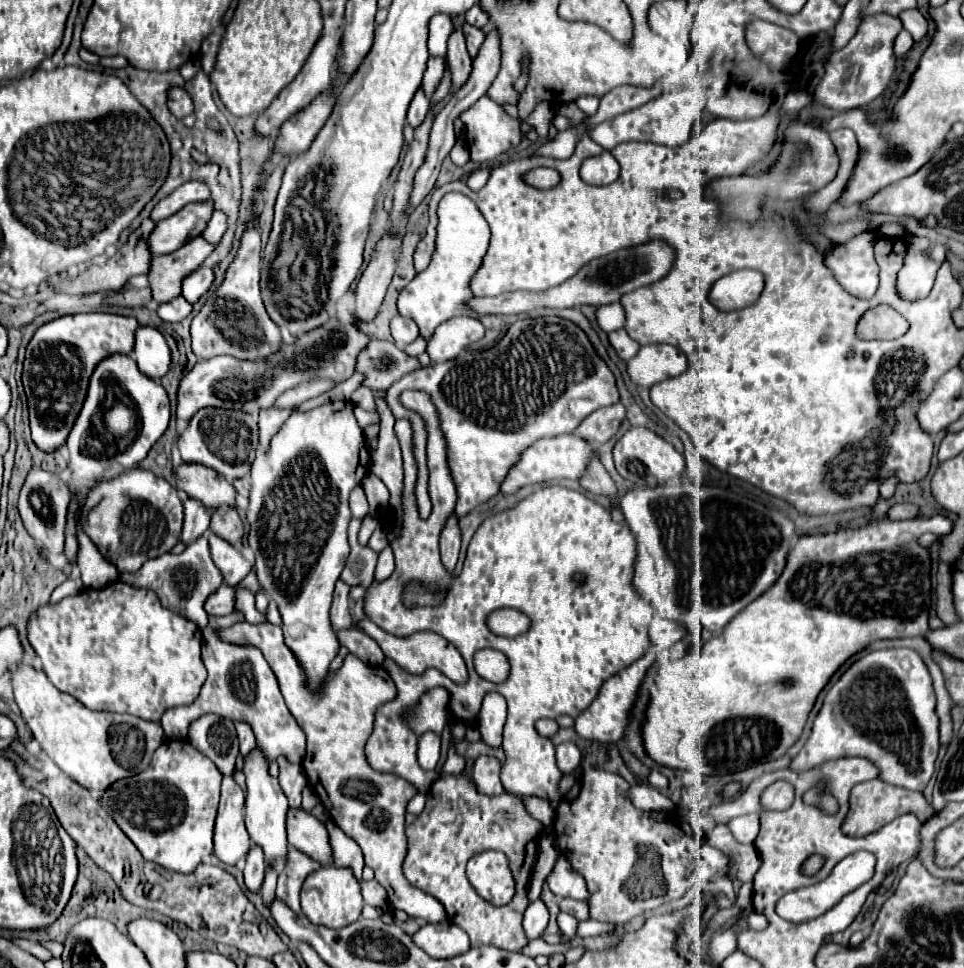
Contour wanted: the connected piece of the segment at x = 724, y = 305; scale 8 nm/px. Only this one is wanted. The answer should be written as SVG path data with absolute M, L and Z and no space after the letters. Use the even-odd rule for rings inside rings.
M731 272L715 282L709 300L719 310L739 310L757 302L765 282L761 272Z

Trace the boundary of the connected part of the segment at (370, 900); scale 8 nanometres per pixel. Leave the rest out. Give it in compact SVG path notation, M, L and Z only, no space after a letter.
M377 880L361 881L360 884L361 893L366 904L379 908L387 904L387 892Z

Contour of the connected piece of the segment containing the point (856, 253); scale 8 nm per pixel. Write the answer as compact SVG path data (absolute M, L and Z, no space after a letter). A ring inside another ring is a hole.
M861 234L857 238L851 238L849 242L837 246L829 256L827 256L827 266L833 270L837 282L855 298L871 300L879 288L879 266L873 258L873 242L875 234Z

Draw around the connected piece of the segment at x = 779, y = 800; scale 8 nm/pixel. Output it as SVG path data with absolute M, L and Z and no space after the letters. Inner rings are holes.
M775 782L763 792L761 802L767 810L787 810L793 804L793 786L789 782Z

